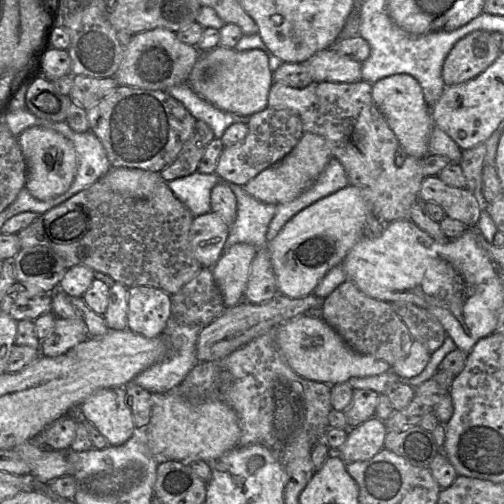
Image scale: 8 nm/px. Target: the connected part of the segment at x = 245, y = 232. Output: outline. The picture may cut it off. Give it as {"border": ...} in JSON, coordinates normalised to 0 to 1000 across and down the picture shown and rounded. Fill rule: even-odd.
{"border":[[[448,363],[466,385],[470,427],[456,450],[446,496],[470,482],[492,482],[510,494],[528,488],[528,464],[548,423],[548,407],[506,395],[486,379],[482,369]]]}

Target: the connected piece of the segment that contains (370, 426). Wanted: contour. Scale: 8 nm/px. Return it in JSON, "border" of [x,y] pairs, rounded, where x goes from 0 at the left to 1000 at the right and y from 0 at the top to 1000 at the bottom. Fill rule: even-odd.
{"border":[[[742,825],[704,849],[690,849],[687,877],[663,897],[688,921],[732,913],[764,889],[768,859],[764,837]]]}

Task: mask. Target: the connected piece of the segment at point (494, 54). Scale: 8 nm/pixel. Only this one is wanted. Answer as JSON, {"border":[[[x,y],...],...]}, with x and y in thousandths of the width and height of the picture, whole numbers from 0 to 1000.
{"border":[[[946,60],[913,77],[887,109],[877,155],[883,171],[927,163],[962,141],[992,109],[972,63]]]}

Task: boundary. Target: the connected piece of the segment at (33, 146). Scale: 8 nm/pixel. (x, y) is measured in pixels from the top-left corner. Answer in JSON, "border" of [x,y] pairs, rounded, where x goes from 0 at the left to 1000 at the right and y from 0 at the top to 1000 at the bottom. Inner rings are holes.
{"border":[[[63,250],[36,270],[52,321],[50,371],[71,395],[95,399],[129,383],[153,343],[153,310],[145,284],[113,260],[87,250]]]}

